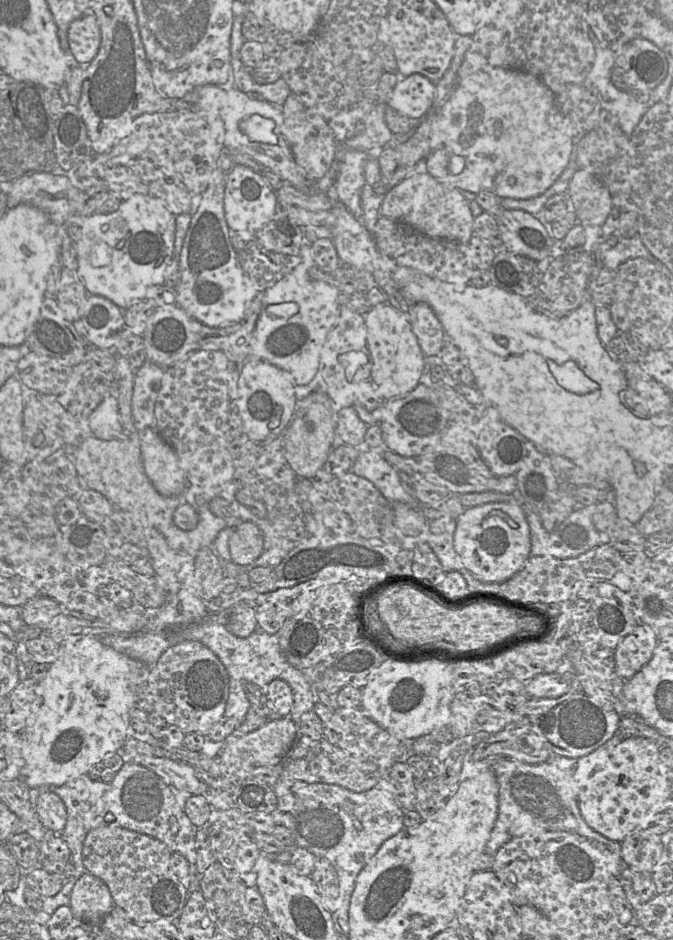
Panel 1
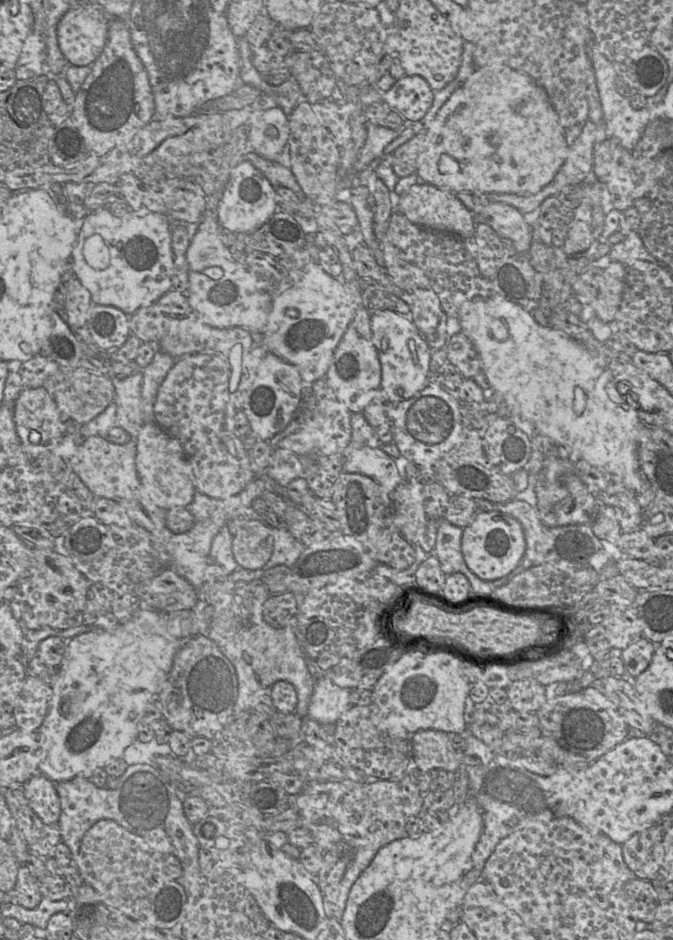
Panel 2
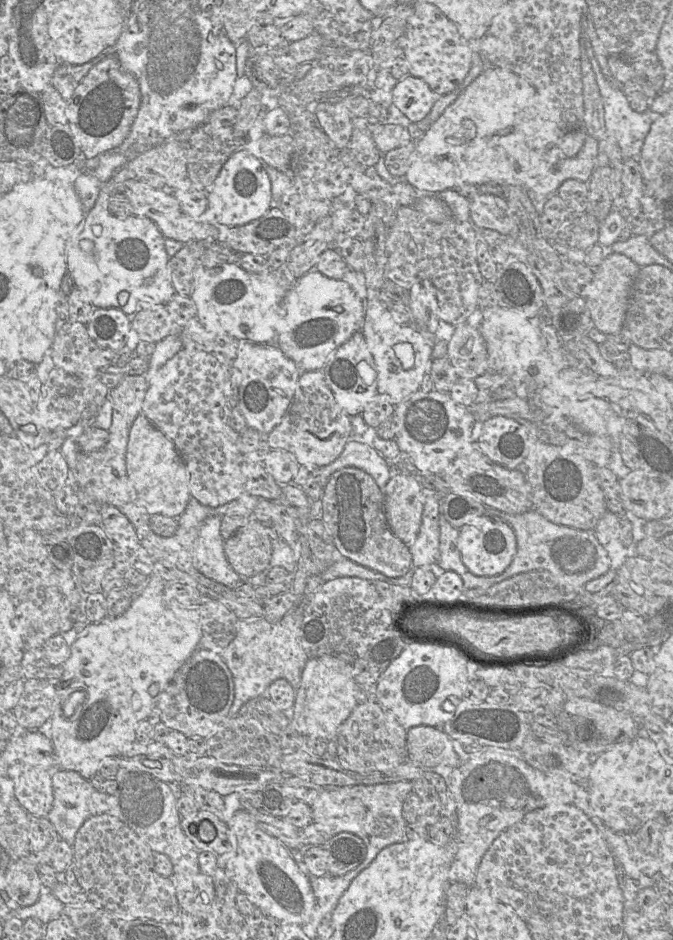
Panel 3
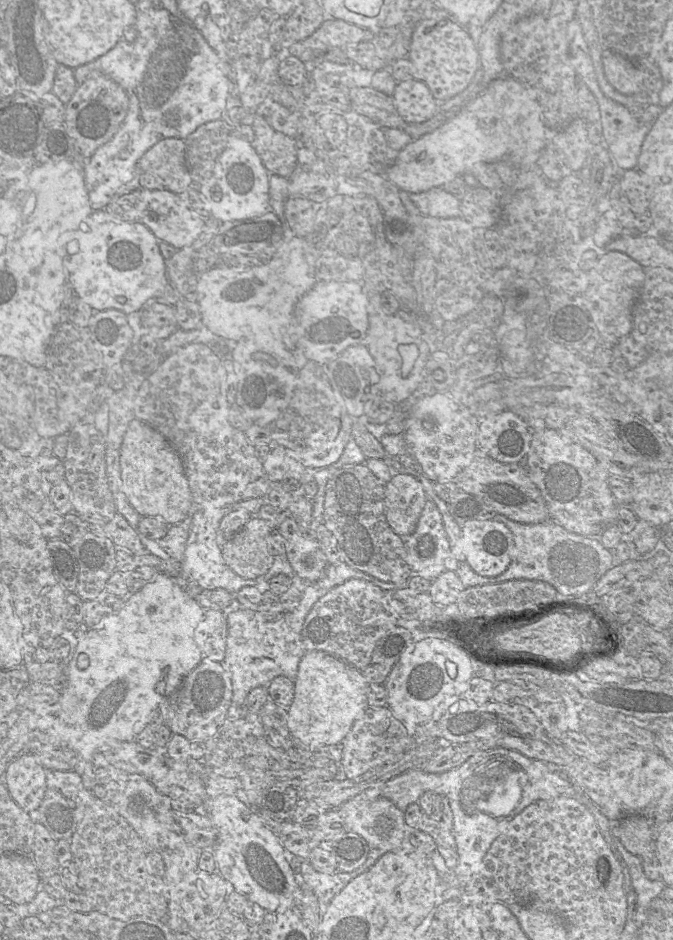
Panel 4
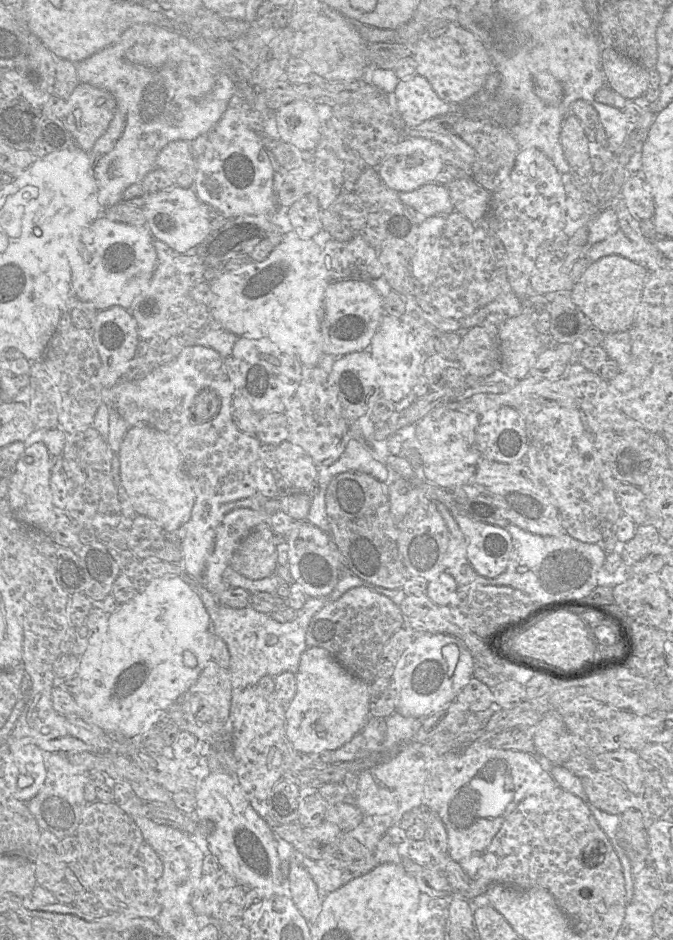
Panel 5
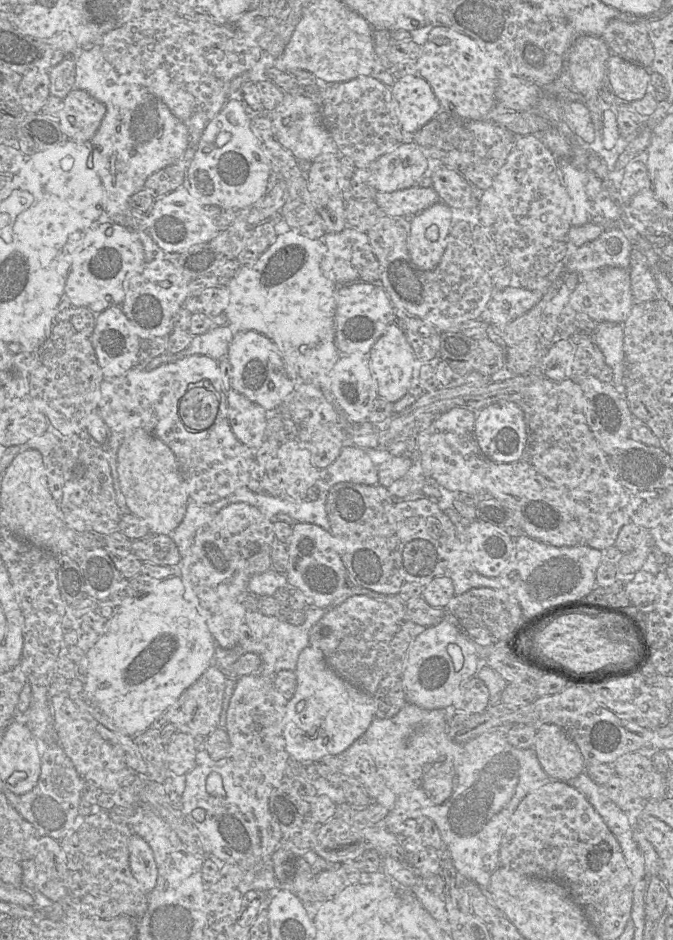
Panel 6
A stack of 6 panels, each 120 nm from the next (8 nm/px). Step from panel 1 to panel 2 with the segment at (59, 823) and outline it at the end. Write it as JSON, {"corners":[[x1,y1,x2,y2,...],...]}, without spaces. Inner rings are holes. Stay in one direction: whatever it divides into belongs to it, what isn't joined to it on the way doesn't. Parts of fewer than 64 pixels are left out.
{"corners":[[34,775,22,784,24,796,36,815,48,825,57,825,61,804,55,783,43,775]]}

